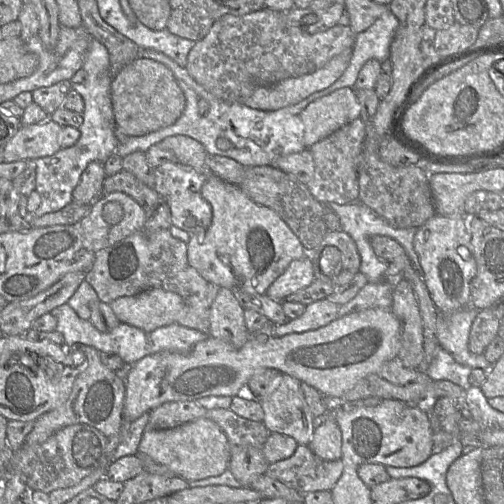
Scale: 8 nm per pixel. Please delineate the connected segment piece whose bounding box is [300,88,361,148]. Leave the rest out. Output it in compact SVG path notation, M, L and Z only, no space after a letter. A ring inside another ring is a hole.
M339 88L311 102L301 113L307 148L347 123L360 118L361 107L353 88Z

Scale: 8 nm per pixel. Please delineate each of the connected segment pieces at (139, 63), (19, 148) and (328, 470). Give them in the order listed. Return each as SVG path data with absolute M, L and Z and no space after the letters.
M138 58L112 80L109 89L116 128L128 137L140 137L174 124L185 109L185 97L171 70L155 60Z
M52 120L22 125L3 149L3 162L29 161L55 154L61 149L58 143L61 128Z
M298 445L294 454L268 465L267 474L302 494L331 491L343 473L342 458L323 460L308 445Z

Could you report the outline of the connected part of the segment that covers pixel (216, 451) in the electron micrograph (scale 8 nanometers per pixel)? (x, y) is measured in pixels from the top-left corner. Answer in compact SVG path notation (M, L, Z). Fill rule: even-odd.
M207 418L168 429L144 430L138 452L147 454L186 481L219 476L227 469L230 459L230 445L225 433Z

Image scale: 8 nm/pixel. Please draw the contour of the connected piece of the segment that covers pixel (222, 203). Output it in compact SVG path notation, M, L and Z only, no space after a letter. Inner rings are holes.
M171 136L157 144L175 154L180 164L190 166L205 176L201 194L211 205L212 221L202 235L191 235L187 258L191 267L218 288L239 289L252 294L266 294L270 285L296 259L307 255L298 237L279 215L250 200L239 188L222 181L208 169L204 147L187 136Z

